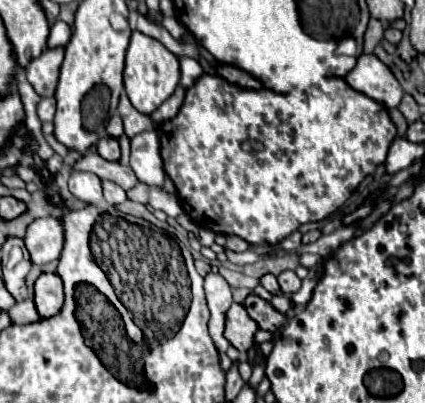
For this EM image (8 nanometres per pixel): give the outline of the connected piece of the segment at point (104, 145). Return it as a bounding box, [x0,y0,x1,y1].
[98,136,120,160]

